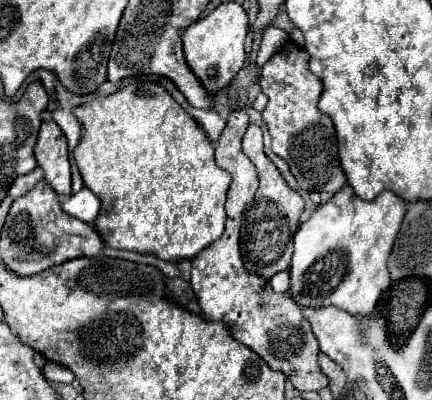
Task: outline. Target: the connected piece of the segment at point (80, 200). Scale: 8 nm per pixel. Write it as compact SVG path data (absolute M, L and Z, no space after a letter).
M83 187L79 193L71 195L69 199L63 199L61 205L63 205L65 213L69 213L71 217L81 219L89 225L93 225L97 215L101 213L101 199L87 187Z

